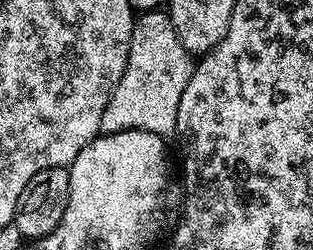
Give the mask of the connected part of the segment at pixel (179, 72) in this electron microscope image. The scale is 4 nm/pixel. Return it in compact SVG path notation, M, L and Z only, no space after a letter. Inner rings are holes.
M153 16L146 18L149 19L142 26L140 23L134 29L127 43L127 53L123 58L123 69L111 87L109 102L105 105L105 111L101 117L100 129L106 135L122 134L124 130L149 130L153 134L165 136L168 135L169 129L172 131L176 127L177 103L173 100L181 98L187 88L191 73L191 62L189 66L184 52L177 47L177 44L179 45L178 39L169 30L170 35L167 31L160 30L157 27L157 22L153 19ZM145 98L170 98L170 102L145 102Z

